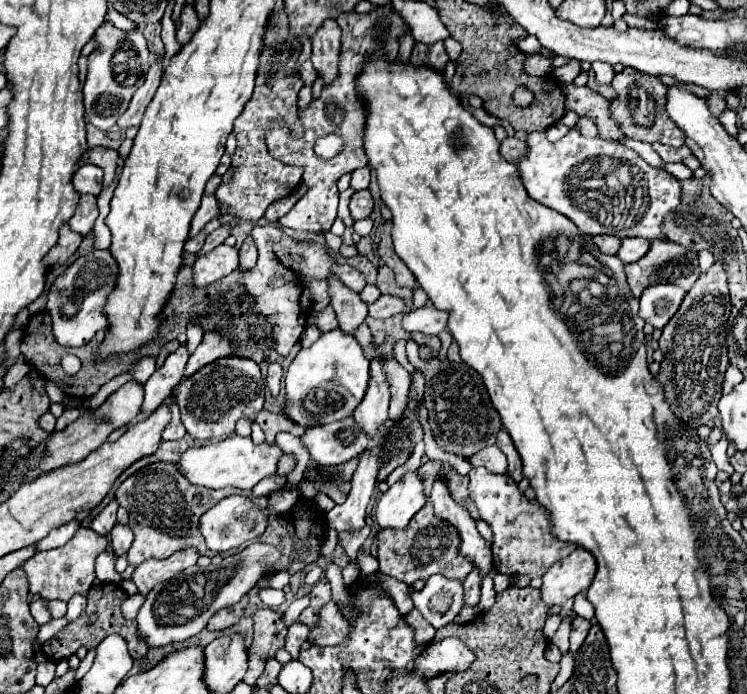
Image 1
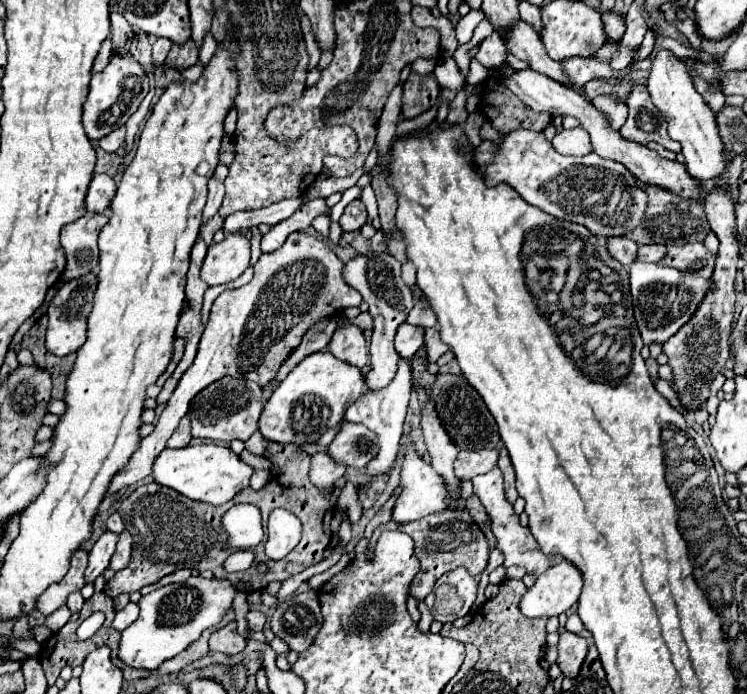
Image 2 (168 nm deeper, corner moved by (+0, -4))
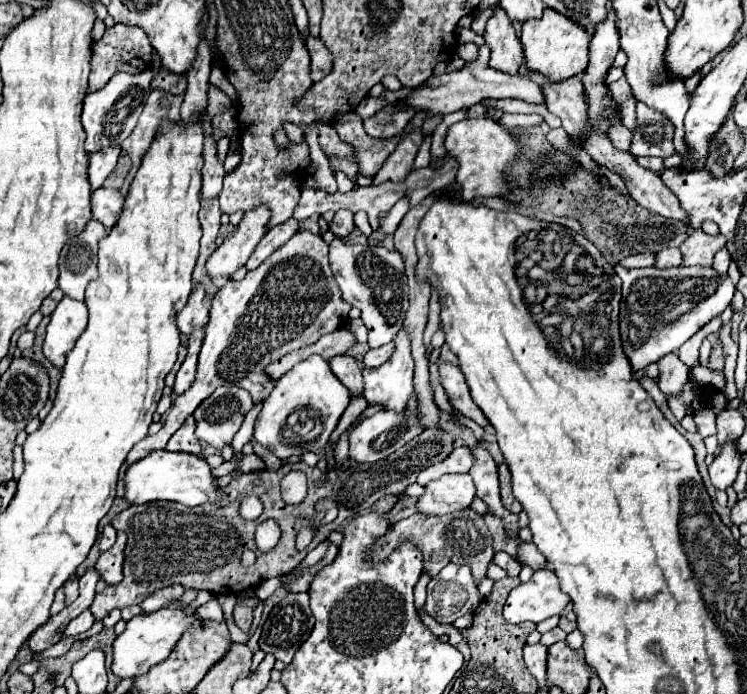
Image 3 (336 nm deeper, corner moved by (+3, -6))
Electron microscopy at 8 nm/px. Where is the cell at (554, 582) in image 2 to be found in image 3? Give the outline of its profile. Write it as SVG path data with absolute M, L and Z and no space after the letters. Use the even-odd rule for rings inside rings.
M537 570L529 582L519 584L509 592L503 608L503 618L511 624L541 622L549 616L561 614L569 604L569 596L561 592L553 570Z

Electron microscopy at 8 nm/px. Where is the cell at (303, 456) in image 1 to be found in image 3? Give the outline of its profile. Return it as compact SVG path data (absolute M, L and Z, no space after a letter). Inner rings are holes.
M399 330L393 338L393 356L373 372L363 372L365 398L373 404L383 404L385 410L403 410L413 392L413 358L407 330Z

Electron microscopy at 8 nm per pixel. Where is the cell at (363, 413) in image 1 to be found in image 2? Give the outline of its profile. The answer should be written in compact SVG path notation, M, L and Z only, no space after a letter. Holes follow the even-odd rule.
M372 252L368 256L356 256L344 266L344 280L360 290L362 298L370 306L370 314L374 316L374 334L370 340L370 372L366 374L366 390L382 390L396 376L398 358L394 350L394 334L398 326L406 320L408 310L412 308L412 294L408 286L400 278L400 262L388 252Z

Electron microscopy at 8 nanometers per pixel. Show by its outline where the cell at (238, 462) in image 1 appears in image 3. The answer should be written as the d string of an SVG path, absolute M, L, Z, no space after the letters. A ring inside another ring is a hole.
M157 450L147 454L145 458L133 462L125 472L125 500L129 506L133 504L147 504L155 500L169 500L179 502L185 506L199 506L205 502L211 502L217 498L219 488L213 484L211 468L203 458L189 456L189 454L177 454L167 450Z

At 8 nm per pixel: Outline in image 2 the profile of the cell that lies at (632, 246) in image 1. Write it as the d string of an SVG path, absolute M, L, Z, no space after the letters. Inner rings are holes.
M650 244L650 246L640 246L638 248L638 262L658 262L664 256L664 246L662 244Z

